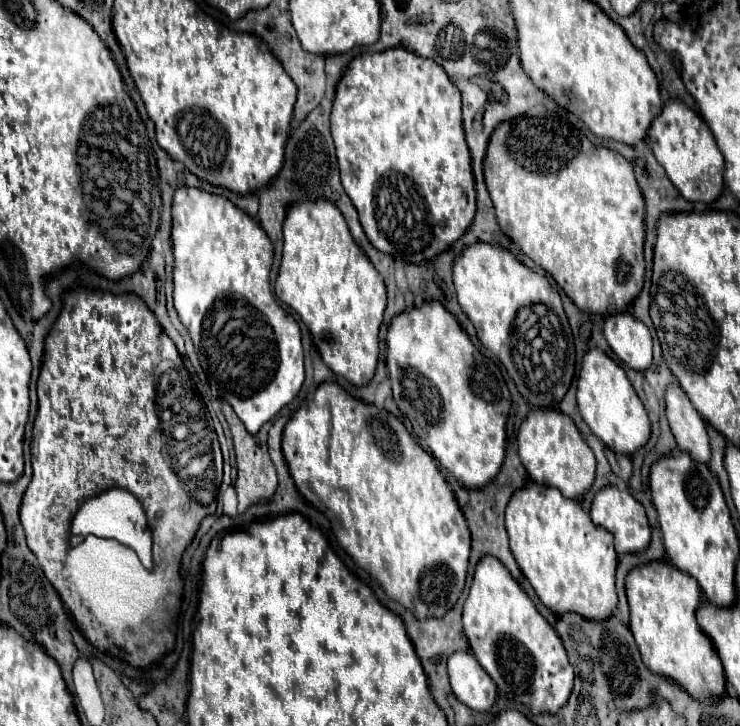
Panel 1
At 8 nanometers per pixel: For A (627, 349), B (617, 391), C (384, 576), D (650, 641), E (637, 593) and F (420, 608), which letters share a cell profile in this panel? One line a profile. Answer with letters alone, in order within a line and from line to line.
A
B
C F
D E

